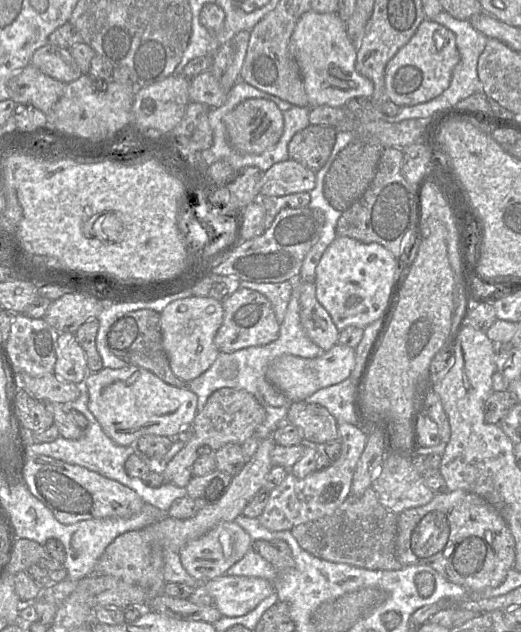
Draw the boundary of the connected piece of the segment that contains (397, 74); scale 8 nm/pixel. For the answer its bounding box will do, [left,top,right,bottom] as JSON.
[385,18,459,106]

